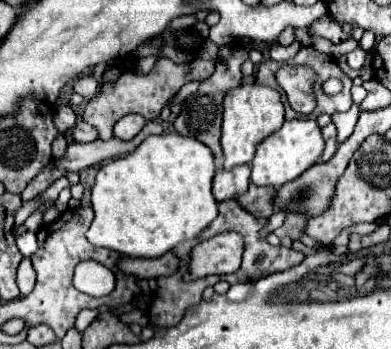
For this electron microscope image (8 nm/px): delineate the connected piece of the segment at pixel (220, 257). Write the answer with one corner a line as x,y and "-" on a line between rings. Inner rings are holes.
211,237
193,247
191,251
193,263
189,263
189,273
185,275
185,279
235,273
241,265
241,257
243,257
241,239
225,239
225,243
217,243
217,239

